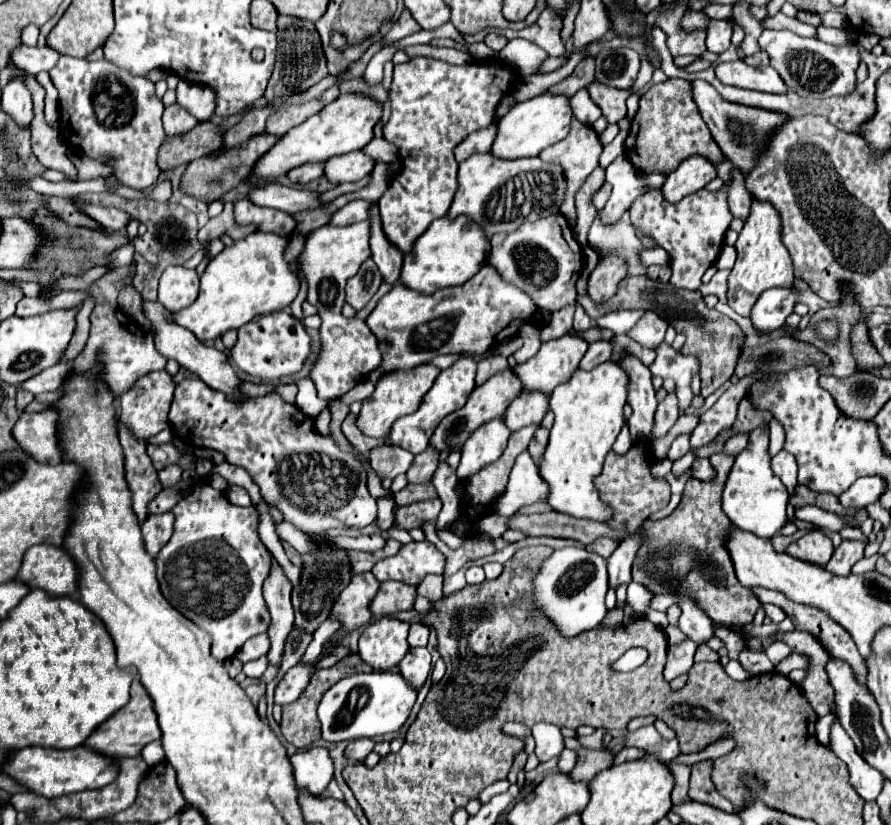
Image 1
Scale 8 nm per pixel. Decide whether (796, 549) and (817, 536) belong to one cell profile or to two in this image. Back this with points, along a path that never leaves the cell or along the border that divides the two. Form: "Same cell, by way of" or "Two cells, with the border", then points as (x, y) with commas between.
Same cell, by way of (799, 551), (808, 540)

